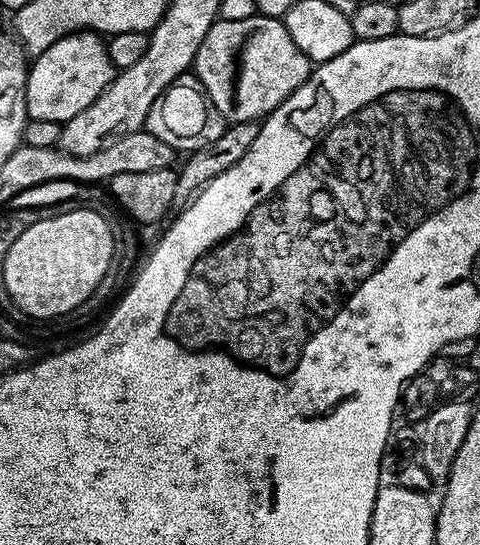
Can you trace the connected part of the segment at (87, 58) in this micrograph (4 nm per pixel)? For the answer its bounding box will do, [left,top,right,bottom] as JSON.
[26,31,114,122]

